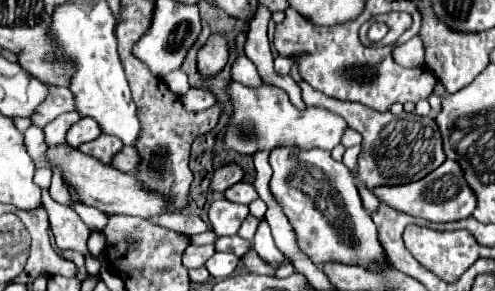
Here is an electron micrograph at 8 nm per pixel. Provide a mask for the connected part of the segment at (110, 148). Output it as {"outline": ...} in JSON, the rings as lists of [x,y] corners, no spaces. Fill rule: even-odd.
{"outline":[[[100,134],[96,140],[90,140],[90,142],[86,142],[86,144],[80,144],[78,148],[80,148],[82,152],[86,152],[88,156],[94,156],[94,158],[98,158],[100,162],[110,164],[112,156],[122,148],[122,142],[120,142],[116,136]]]}

